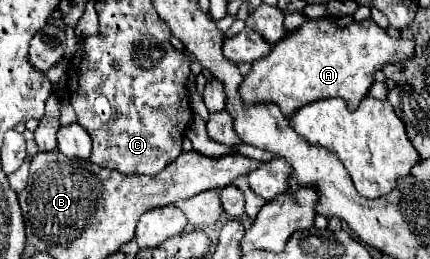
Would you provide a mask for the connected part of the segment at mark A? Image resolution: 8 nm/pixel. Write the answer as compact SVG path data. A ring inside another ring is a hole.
M330 16L304 22L294 34L272 46L270 54L256 60L240 86L246 104L276 102L284 116L294 114L300 106L322 98L344 98L348 108L356 108L368 94L374 72L384 64L398 64L412 58L414 42L392 38L370 18L340 28Z

